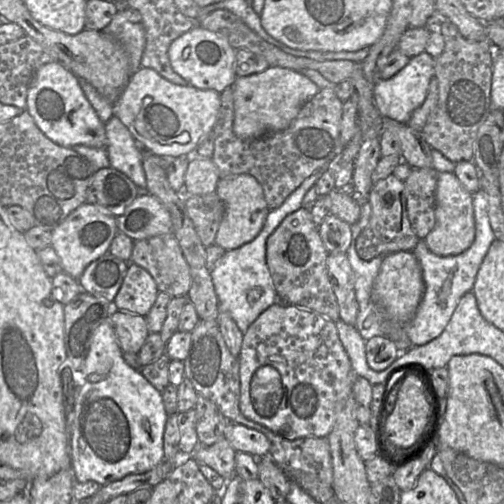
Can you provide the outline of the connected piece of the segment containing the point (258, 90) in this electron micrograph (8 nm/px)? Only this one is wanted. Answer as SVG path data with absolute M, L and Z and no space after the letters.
M269 67L263 72L239 76L233 87L233 130L240 139L259 138L287 128L303 105L321 89L300 71L289 68Z

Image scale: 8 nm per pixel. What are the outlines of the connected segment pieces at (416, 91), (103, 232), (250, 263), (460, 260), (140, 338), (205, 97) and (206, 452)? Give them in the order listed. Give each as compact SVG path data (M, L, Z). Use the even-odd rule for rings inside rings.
M423 51L411 57L408 64L389 79L379 79L373 86L374 104L381 116L408 123L412 112L425 101L429 85L435 76L435 59Z
M89 203L76 208L52 230L51 246L60 258L62 272L78 280L91 262L109 253L110 244L117 233L116 217L109 212Z
M317 170L294 190L277 209L269 211L264 226L258 236L240 248L226 251L210 271L214 289L220 304L220 310L227 311L242 333L278 299L272 276L266 262L266 243L268 237L281 222L293 212L302 207L306 193L323 175Z
M483 189L473 194L473 209L475 239L466 251L455 256L438 256L429 250L424 240L419 240L413 249L421 265L425 291L414 317L404 327L404 333L411 346L420 346L438 337L448 324L462 296L473 290L481 263L496 239L488 216L488 195Z
M117 310L109 316L118 344L123 352L137 354L150 334L146 318Z
M141 67L131 76L113 105L115 116L123 122L143 149L162 158L180 156L190 158L200 142L212 134L221 108L221 98L220 93L215 90L201 90L192 85L177 85L162 77L154 69Z
M221 438L210 446L199 445L193 458L199 464L206 464L226 480L235 474L235 455L237 451L225 439Z

